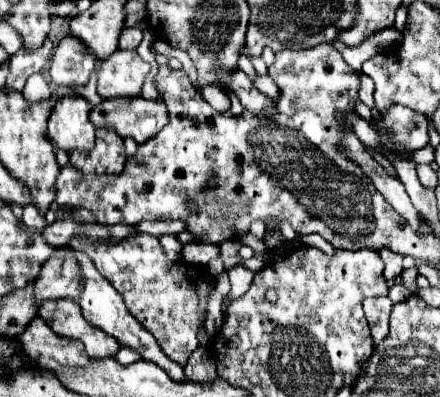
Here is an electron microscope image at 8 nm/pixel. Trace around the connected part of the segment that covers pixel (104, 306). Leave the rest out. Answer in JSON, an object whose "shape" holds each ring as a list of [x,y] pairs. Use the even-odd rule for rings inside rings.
{"shape":[[[74,251],[74,259],[76,259],[76,263],[78,263],[78,267],[80,267],[80,273],[82,273],[82,277],[84,277],[84,287],[82,287],[82,291],[80,291],[80,307],[82,307],[82,315],[86,317],[86,321],[92,323],[94,327],[102,329],[104,333],[112,335],[114,339],[118,339],[124,347],[130,347],[130,349],[138,351],[138,353],[142,355],[142,359],[152,361],[152,363],[156,363],[158,367],[162,367],[172,379],[184,381],[184,379],[186,379],[184,369],[182,369],[180,365],[176,365],[172,359],[168,359],[168,357],[162,353],[160,345],[156,345],[156,339],[152,337],[152,333],[144,331],[144,327],[140,327],[140,323],[128,313],[128,309],[126,309],[122,297],[116,293],[116,289],[114,289],[104,277],[100,277],[100,273],[94,269],[92,261],[88,259],[88,255],[84,255],[84,253],[80,253],[80,251]]]}

